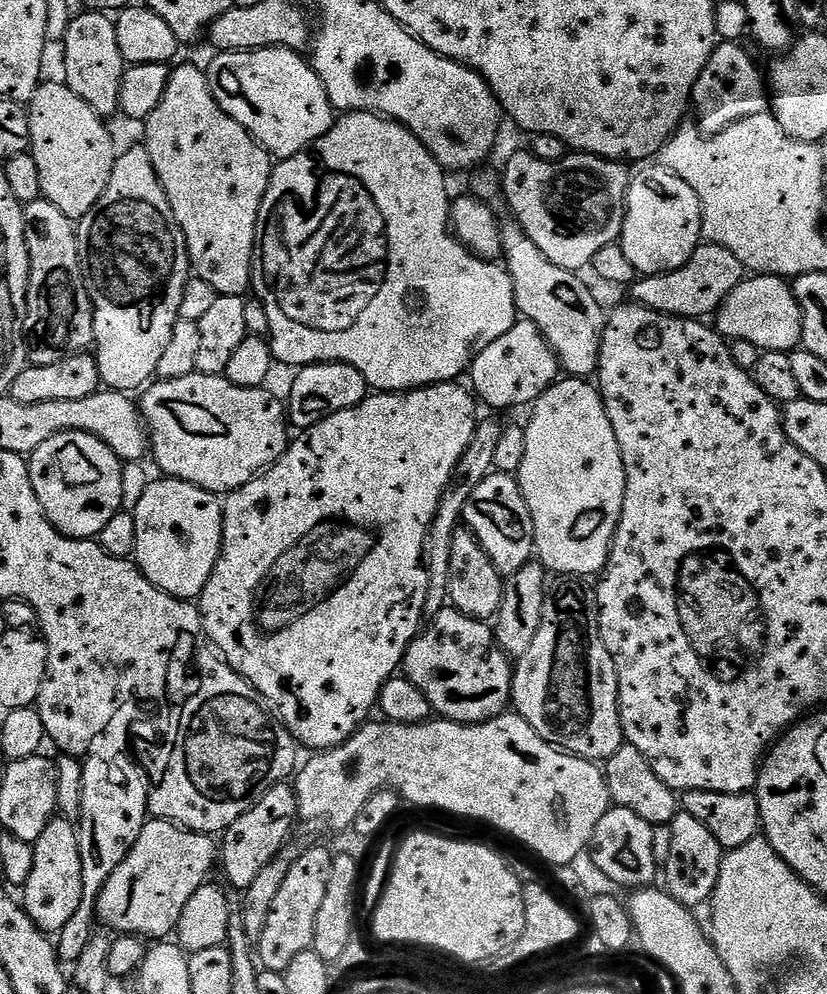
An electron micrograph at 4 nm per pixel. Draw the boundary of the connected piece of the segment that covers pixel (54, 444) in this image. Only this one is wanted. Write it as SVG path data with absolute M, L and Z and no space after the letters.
M63 432L54 438L50 438L46 442L42 442L42 446L38 446L38 450L34 450L30 454L28 460L28 469L30 470L30 482L34 486L34 494L38 494L38 502L42 506L45 516L47 516L50 523L55 526L60 532L66 536L74 536L78 540L86 540L89 538L99 537L102 526L106 526L106 522L110 522L110 518L114 518L116 512L121 511L124 500L124 472L122 469L121 460L110 450L110 446L106 446L98 438L94 438L85 432Z

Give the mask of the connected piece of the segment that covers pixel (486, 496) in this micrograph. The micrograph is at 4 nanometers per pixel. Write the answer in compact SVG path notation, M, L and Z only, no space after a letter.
M493 471L470 494L470 502L464 507L463 523L482 546L500 571L507 578L526 566L534 556L536 531L530 518L530 510L520 493L520 481L515 475Z

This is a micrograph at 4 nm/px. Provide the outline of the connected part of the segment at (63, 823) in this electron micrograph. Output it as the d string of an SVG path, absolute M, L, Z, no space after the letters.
M53 818L32 845L34 866L22 889L22 907L46 934L59 934L82 900L82 858L77 825L68 818Z

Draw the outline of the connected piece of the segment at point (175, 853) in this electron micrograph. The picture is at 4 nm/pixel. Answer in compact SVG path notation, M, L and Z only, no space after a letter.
M148 818L133 848L102 886L96 904L99 923L104 923L109 933L120 936L138 936L149 941L171 937L186 902L190 902L194 890L209 883L208 875L212 867L217 867L218 848L212 840L211 835L190 832L168 820Z

